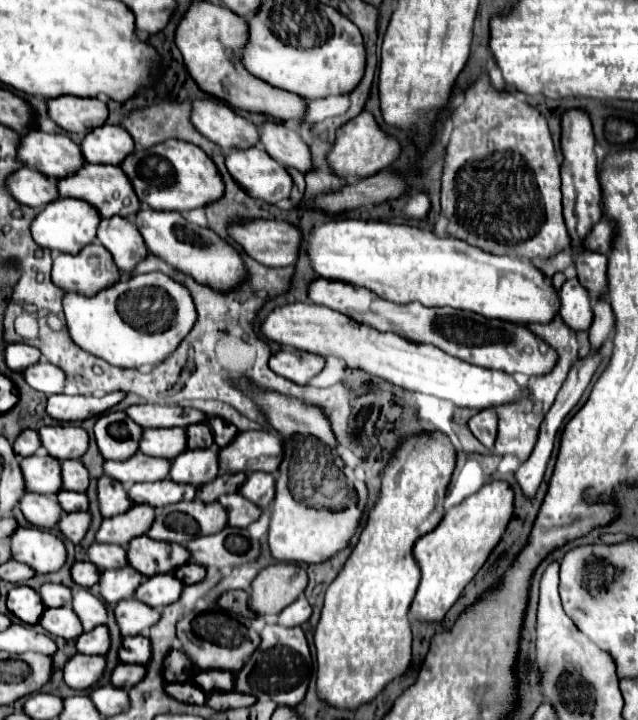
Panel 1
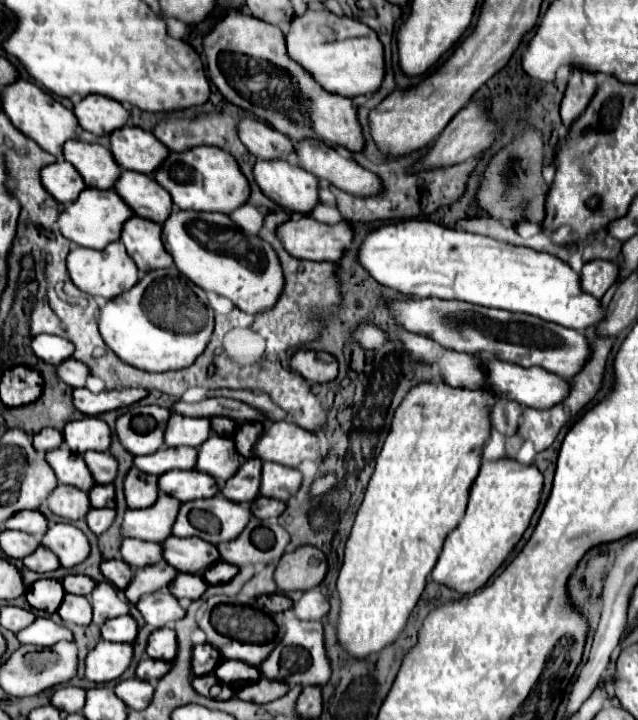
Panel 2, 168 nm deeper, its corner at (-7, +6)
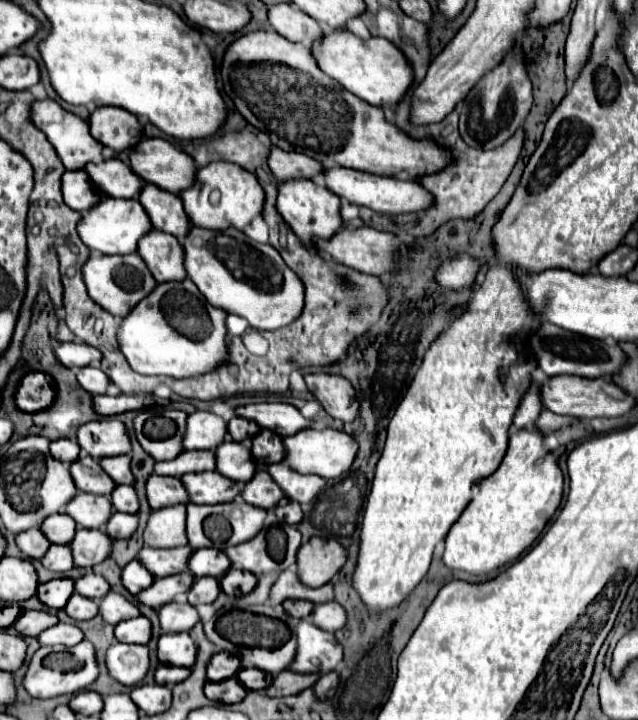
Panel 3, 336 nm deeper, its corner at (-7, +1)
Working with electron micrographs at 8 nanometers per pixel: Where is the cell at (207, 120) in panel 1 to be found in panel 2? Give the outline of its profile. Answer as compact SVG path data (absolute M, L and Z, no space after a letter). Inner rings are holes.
M242 118L238 126L238 134L242 144L262 160L278 160L278 158L288 158L296 154L296 146L290 138L284 134L272 130L268 124L252 120L252 118Z

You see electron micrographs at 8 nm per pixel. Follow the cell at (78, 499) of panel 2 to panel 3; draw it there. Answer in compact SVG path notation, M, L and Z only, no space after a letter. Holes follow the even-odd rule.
M78 493L66 505L66 515L70 515L78 527L86 529L102 529L108 517L112 515L112 505L108 497L92 495L92 493Z

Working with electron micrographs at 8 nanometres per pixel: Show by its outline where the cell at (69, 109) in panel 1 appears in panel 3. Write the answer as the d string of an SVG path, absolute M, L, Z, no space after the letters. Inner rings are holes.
M100 107L90 113L88 123L92 137L114 151L130 149L142 139L142 125L136 115L120 107Z

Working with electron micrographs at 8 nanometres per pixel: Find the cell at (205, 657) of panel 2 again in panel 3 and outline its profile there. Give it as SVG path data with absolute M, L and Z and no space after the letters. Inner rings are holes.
M220 651L216 655L212 655L210 663L208 663L208 669L206 669L206 675L210 681L222 681L222 679L230 679L238 673L240 669L240 659L234 657L232 653L226 653L226 651Z

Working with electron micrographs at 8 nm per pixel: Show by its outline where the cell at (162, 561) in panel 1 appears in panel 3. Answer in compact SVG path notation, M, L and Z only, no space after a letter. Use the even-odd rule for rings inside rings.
M196 549L188 559L188 569L194 577L222 577L230 569L230 561L220 549Z

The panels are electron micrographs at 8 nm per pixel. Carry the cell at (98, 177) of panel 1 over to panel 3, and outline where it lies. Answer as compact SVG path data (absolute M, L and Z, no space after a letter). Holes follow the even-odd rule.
M142 183L138 201L146 209L154 229L160 229L178 239L184 239L184 235L190 229L190 219L184 213L184 207L180 205L178 195L172 195L152 183Z

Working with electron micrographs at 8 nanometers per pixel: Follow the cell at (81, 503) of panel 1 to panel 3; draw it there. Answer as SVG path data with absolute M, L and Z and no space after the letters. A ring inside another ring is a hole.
M120 485L112 491L112 507L116 511L122 511L122 513L136 513L138 511L138 499L136 499L136 493L130 485Z

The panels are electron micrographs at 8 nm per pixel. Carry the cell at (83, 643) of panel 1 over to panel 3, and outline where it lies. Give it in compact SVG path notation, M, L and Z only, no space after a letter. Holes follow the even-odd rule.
M136 617L136 619L128 619L128 621L120 621L114 629L114 635L118 641L122 643L138 643L138 645L146 645L150 641L150 633L152 633L152 625L146 617Z

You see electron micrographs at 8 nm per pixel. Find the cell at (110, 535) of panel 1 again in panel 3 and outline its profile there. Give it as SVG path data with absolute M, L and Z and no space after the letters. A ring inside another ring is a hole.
M172 505L164 509L156 509L150 513L144 543L150 547L182 547L188 543L186 539L186 507Z

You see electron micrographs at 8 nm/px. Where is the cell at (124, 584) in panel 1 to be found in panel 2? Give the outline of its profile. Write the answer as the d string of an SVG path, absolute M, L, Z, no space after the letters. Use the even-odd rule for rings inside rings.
M160 562L156 566L148 566L144 570L136 568L134 578L128 584L128 588L124 590L124 594L132 604L136 604L142 596L148 596L160 588L170 586L176 576L178 576L178 570L166 562Z

